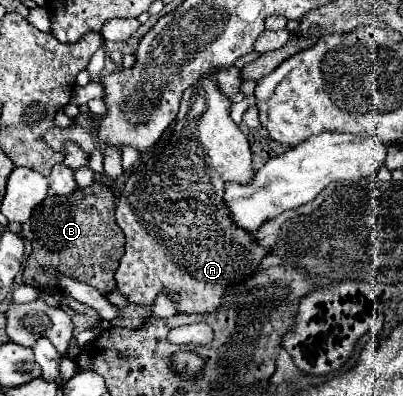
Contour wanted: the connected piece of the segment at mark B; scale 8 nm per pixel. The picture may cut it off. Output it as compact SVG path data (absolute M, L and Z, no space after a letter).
M96 176L84 190L74 190L66 196L48 196L36 206L32 218L22 224L22 236L32 244L32 252L24 268L24 284L40 292L62 294L60 284L44 276L44 270L58 270L66 278L84 282L102 294L114 290L114 272L124 256L124 234L114 220L114 188L104 176Z

